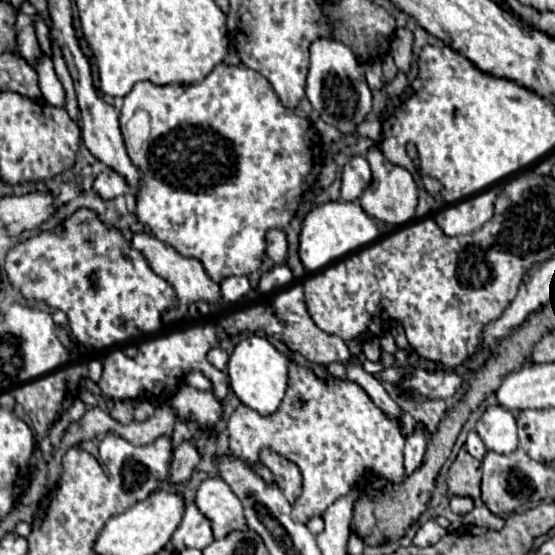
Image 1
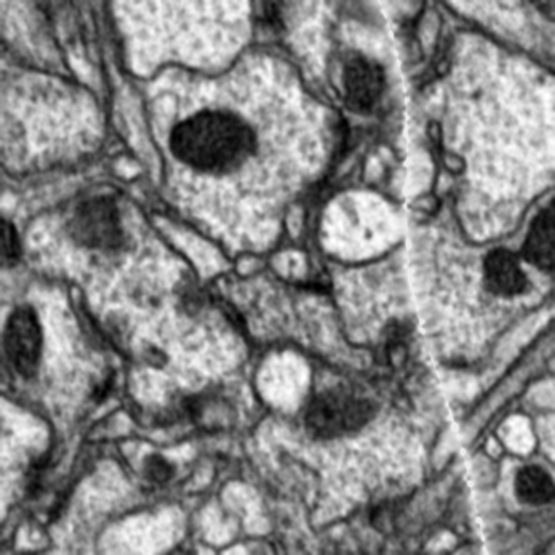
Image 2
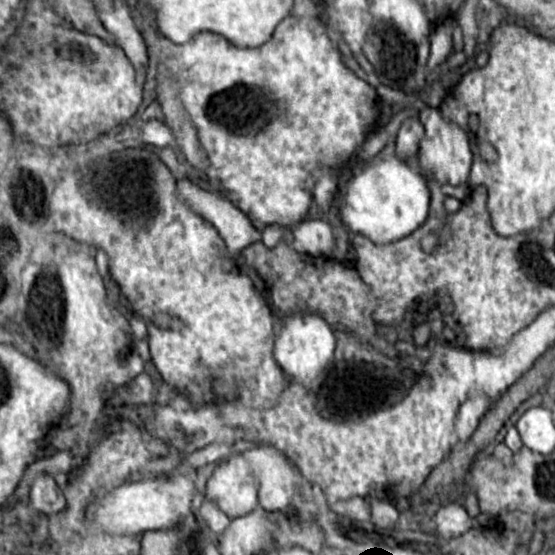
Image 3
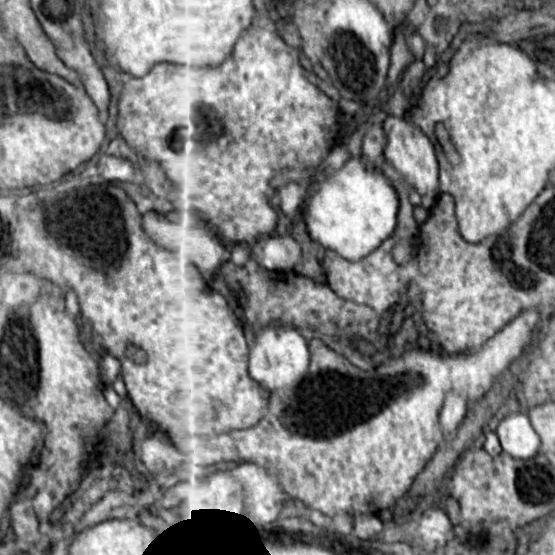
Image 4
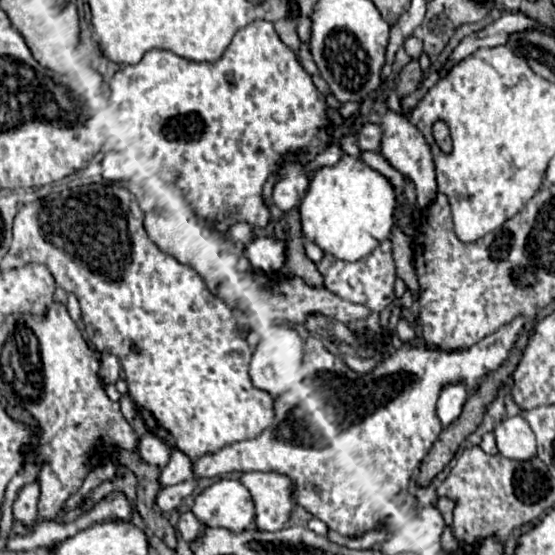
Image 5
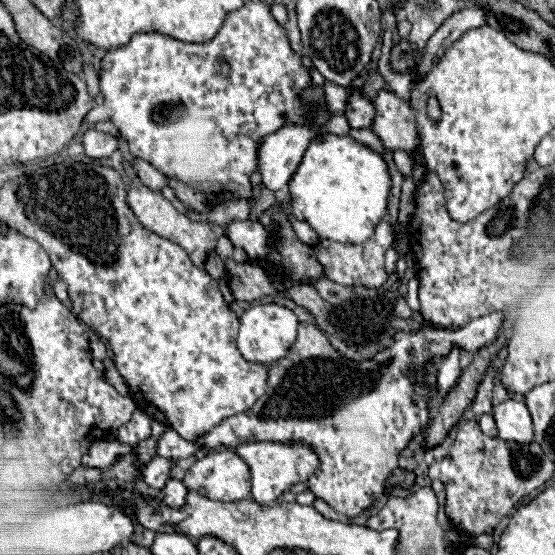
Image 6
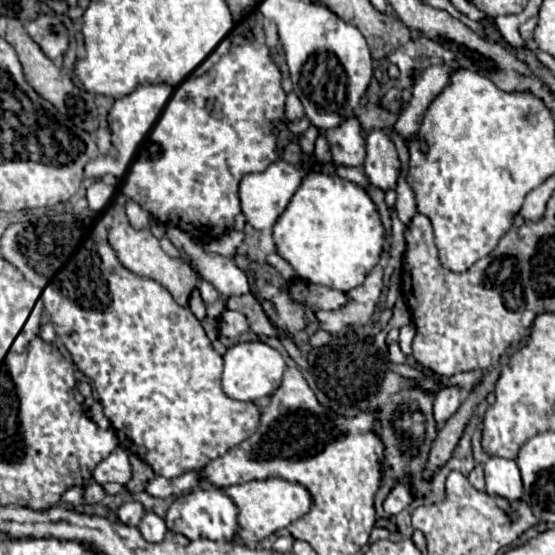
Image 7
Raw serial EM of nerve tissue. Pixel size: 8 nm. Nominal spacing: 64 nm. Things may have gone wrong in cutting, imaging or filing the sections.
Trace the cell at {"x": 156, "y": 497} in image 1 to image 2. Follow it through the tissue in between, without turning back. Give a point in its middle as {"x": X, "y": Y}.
{"x": 148, "y": 536}

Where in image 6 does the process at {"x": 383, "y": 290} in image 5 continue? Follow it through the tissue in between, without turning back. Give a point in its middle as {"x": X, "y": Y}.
{"x": 353, "y": 265}

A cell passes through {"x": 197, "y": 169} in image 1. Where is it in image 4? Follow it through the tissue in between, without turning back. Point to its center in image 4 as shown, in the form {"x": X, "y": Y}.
{"x": 225, "y": 131}

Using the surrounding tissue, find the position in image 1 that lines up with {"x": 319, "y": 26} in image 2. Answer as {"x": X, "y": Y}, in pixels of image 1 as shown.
{"x": 288, "y": 36}

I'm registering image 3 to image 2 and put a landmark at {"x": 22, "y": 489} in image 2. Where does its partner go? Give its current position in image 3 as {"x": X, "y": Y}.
{"x": 40, "y": 449}

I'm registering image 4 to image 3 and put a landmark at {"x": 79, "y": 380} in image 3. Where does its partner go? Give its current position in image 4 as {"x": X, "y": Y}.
{"x": 57, "y": 418}

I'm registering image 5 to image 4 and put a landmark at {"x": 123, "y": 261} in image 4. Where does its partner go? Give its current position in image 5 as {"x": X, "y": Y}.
{"x": 126, "y": 261}

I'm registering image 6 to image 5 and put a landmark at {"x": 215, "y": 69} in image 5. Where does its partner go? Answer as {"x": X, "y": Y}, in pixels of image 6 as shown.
{"x": 206, "y": 54}

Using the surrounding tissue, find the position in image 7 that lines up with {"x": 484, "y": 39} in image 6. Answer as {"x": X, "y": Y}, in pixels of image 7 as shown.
{"x": 476, "y": 87}

